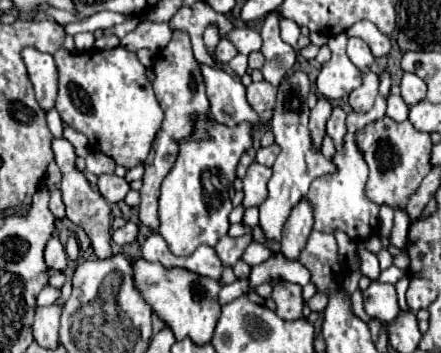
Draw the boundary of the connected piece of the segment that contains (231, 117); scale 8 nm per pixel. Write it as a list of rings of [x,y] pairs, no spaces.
[[[201,65],[201,73],[207,85],[207,97],[211,103],[211,117],[217,123],[235,127],[239,123],[251,123],[253,127],[263,125],[261,117],[253,111],[245,97],[245,85],[221,69]]]

